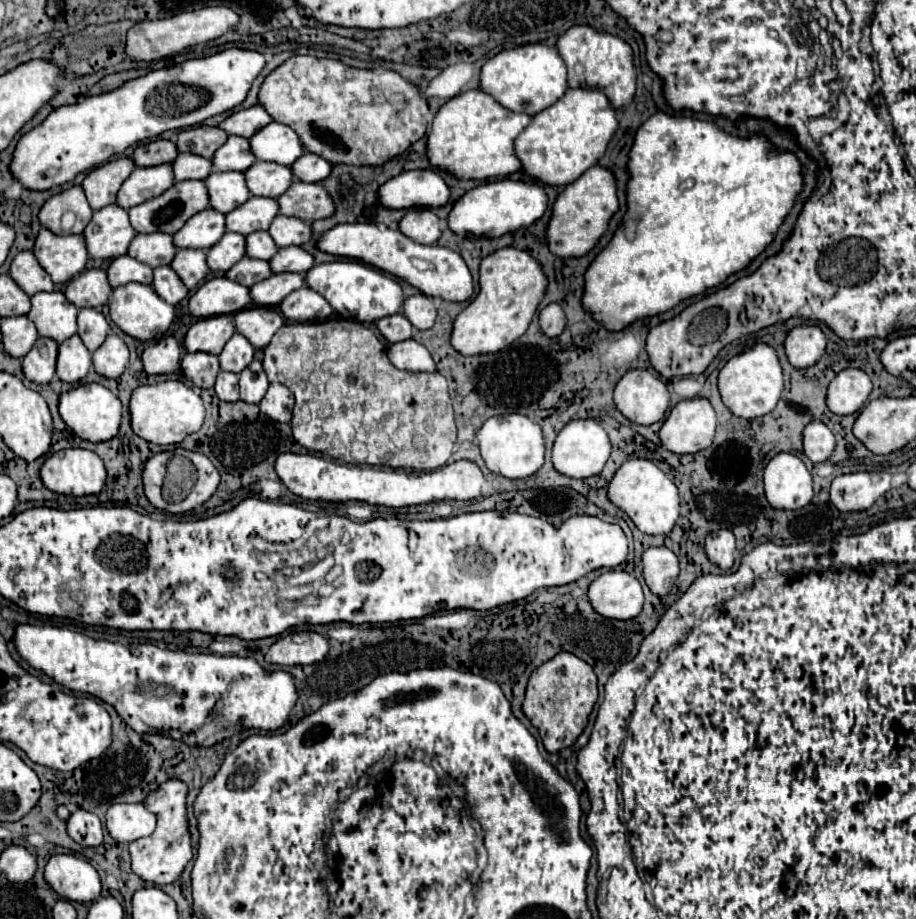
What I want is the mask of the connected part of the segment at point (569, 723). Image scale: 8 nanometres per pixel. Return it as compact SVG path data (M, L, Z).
M557 653L553 659L535 669L529 677L523 701L523 713L537 727L547 753L571 747L583 733L589 713L597 701L597 677L589 663L573 653Z

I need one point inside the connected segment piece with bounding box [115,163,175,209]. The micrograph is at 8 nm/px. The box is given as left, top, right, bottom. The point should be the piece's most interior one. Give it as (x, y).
(143, 184)

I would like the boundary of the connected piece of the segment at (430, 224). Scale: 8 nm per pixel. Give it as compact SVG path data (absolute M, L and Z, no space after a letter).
M411 209L399 221L399 231L411 241L421 245L433 245L441 237L439 219L429 209Z

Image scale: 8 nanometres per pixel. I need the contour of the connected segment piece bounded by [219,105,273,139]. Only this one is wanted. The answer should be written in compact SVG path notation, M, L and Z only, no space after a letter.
M253 105L249 109L241 109L233 115L229 115L225 121L219 123L219 127L229 133L229 135L239 135L239 137L251 137L255 135L261 127L271 123L273 119L261 105Z

